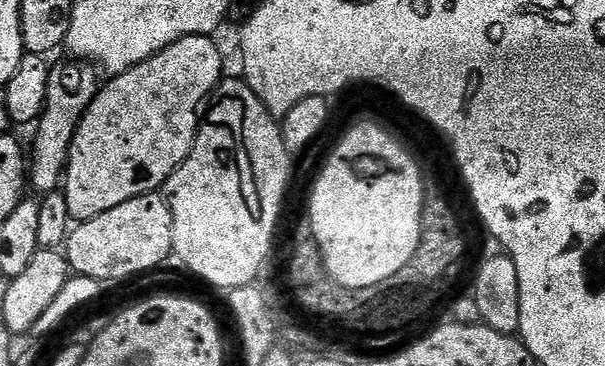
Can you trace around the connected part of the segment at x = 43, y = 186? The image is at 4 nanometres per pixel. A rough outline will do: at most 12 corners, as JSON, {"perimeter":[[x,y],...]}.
{"perimeter":[[83,63],[51,65],[30,184],[61,187],[76,127],[98,91]]}

